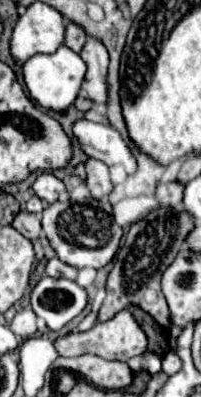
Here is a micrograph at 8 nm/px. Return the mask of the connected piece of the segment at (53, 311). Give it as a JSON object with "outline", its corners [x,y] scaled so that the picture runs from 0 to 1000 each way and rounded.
{"outline":[[[214,695],[154,736],[164,786],[224,806],[254,831],[303,831],[433,771],[433,736],[363,705]]]}

